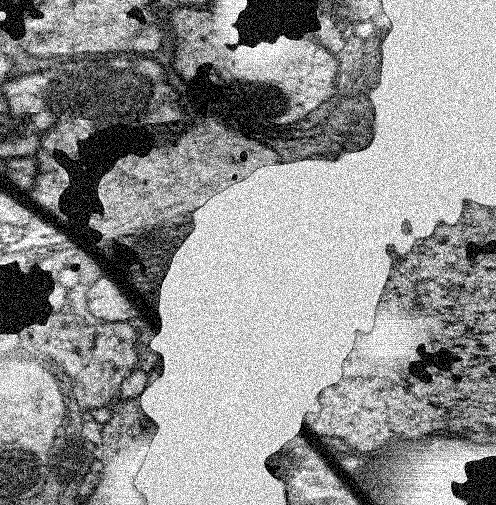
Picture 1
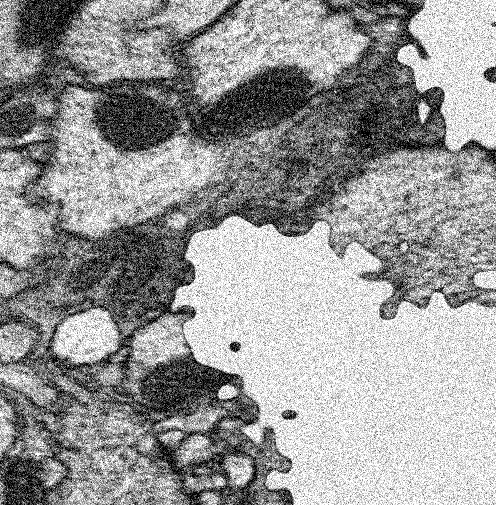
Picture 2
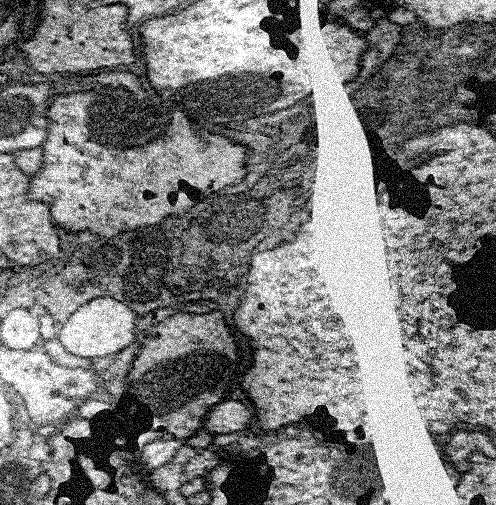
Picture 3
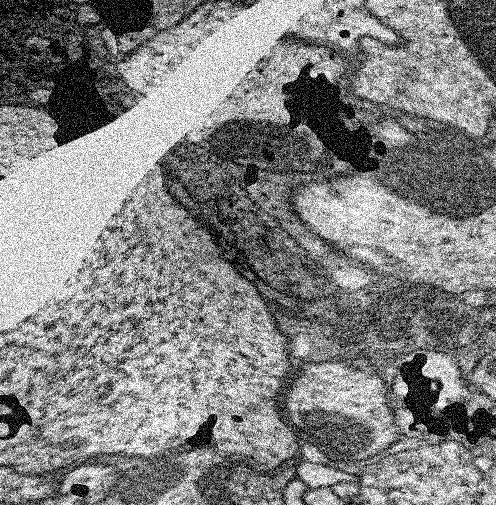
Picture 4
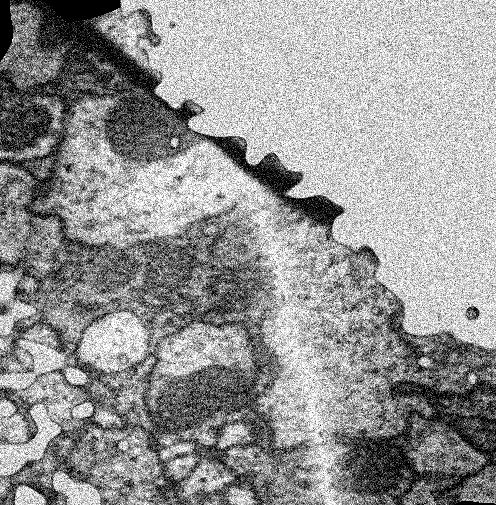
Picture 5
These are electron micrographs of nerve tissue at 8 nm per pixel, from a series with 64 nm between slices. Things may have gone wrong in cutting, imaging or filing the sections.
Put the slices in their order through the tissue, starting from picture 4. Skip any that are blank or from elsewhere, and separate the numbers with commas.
4, 2, 5, 3, 1

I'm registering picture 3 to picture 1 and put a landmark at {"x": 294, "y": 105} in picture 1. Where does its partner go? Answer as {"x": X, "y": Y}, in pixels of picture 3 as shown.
{"x": 292, "y": 87}

